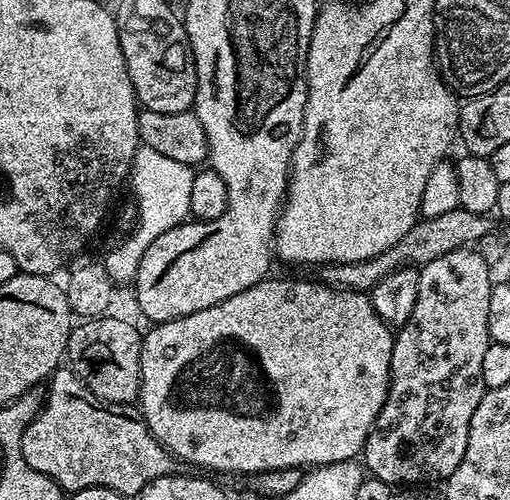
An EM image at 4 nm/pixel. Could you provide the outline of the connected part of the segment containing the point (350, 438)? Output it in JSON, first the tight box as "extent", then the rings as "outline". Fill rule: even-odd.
{"extent":[137,278,395,474],"outline":[[[268,278],[257,282],[253,286],[249,286],[249,290],[241,290],[241,294],[233,294],[233,298],[225,298],[225,302],[217,302],[217,306],[209,306],[209,310],[197,310],[197,314],[189,314],[176,320],[166,320],[163,324],[156,324],[148,327],[148,329],[148,332],[145,332],[145,335],[142,337],[143,345],[139,351],[139,399],[137,404],[141,409],[143,420],[149,426],[153,438],[157,438],[157,442],[161,442],[163,449],[170,452],[176,461],[183,463],[184,460],[187,464],[196,464],[199,467],[196,469],[206,470],[208,473],[247,472],[246,474],[254,474],[257,472],[277,470],[278,468],[310,470],[324,464],[336,464],[337,462],[356,459],[362,453],[365,442],[369,438],[369,434],[373,430],[373,426],[377,422],[377,418],[387,401],[387,391],[391,385],[391,359],[393,358],[393,346],[395,345],[393,328],[392,325],[385,323],[379,317],[377,310],[373,308],[370,295],[363,290],[337,288],[322,282],[316,282],[314,284],[311,280],[274,280],[274,278]]]}

